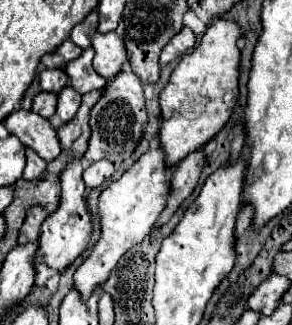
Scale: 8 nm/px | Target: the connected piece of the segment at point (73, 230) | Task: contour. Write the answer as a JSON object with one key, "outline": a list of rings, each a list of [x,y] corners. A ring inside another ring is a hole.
{"outline":[[[75,158],[69,162],[65,172],[61,174],[61,204],[57,212],[49,214],[47,220],[41,226],[41,238],[37,254],[33,256],[35,266],[35,286],[45,286],[45,282],[65,270],[87,246],[89,234],[91,234],[91,216],[87,212],[87,204],[83,200],[85,184],[83,184],[83,162],[81,158]]]}

